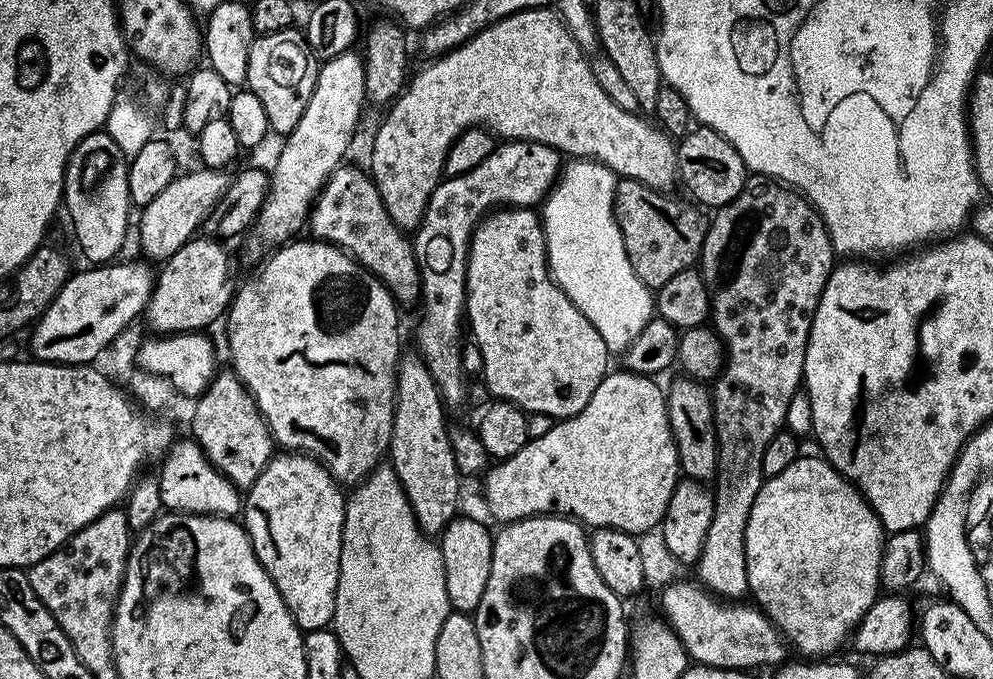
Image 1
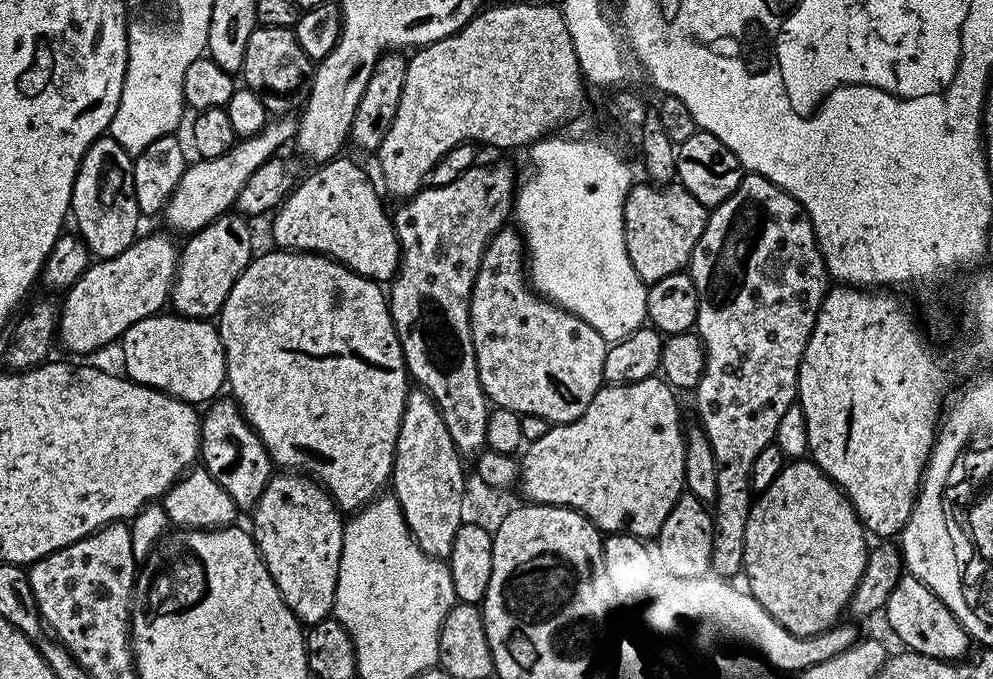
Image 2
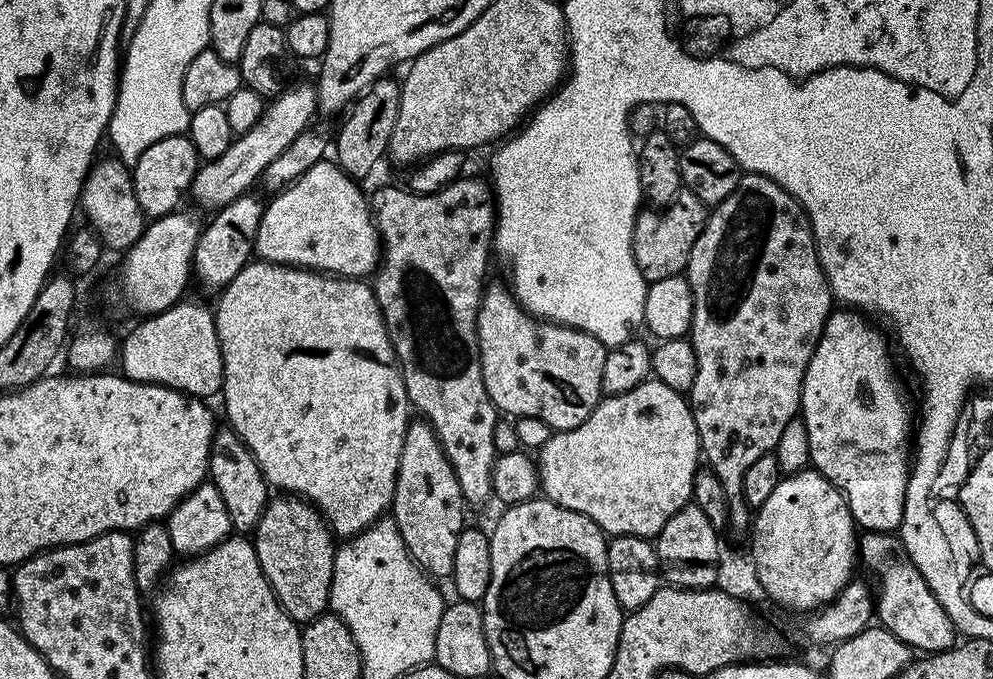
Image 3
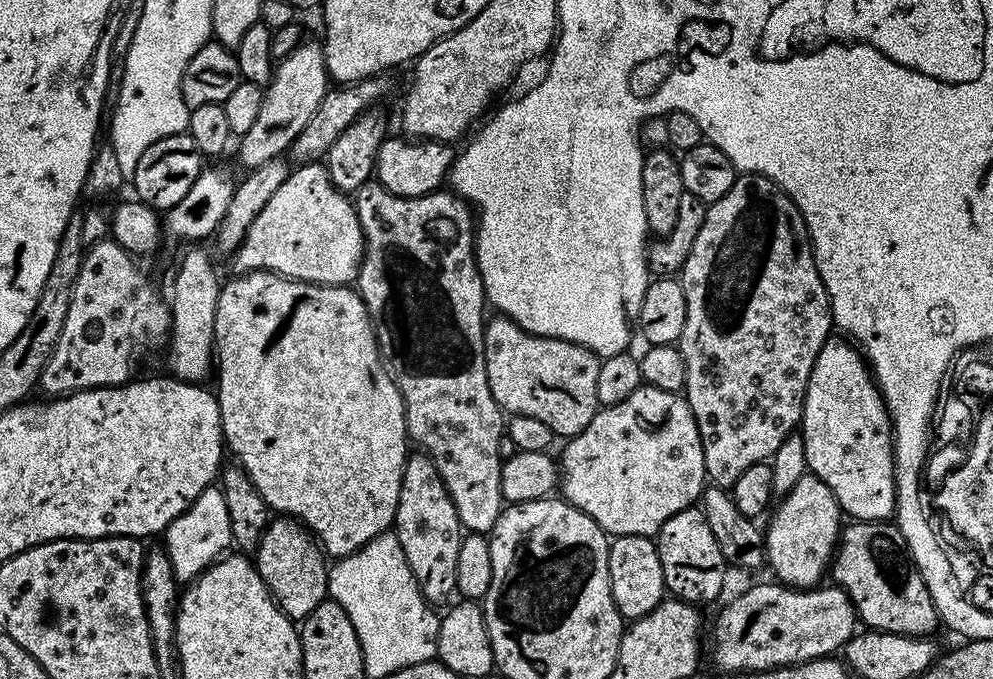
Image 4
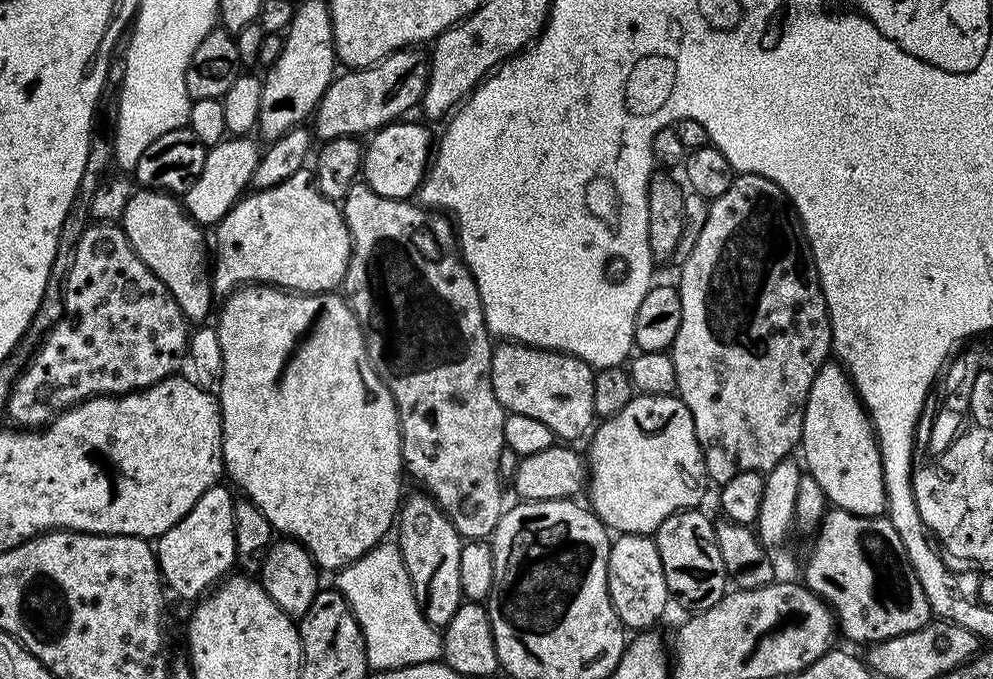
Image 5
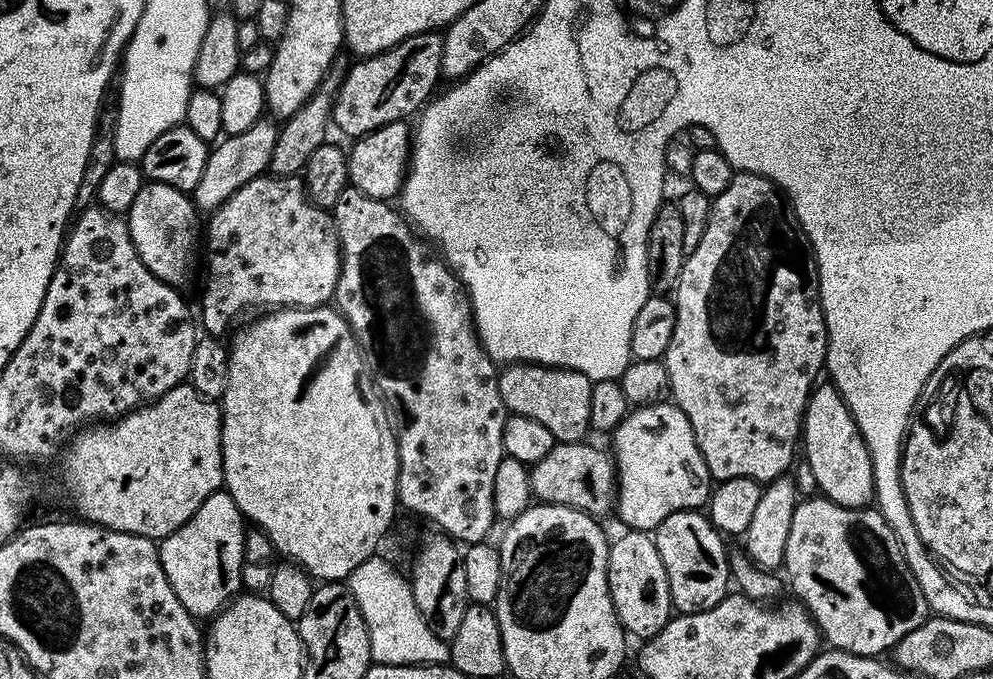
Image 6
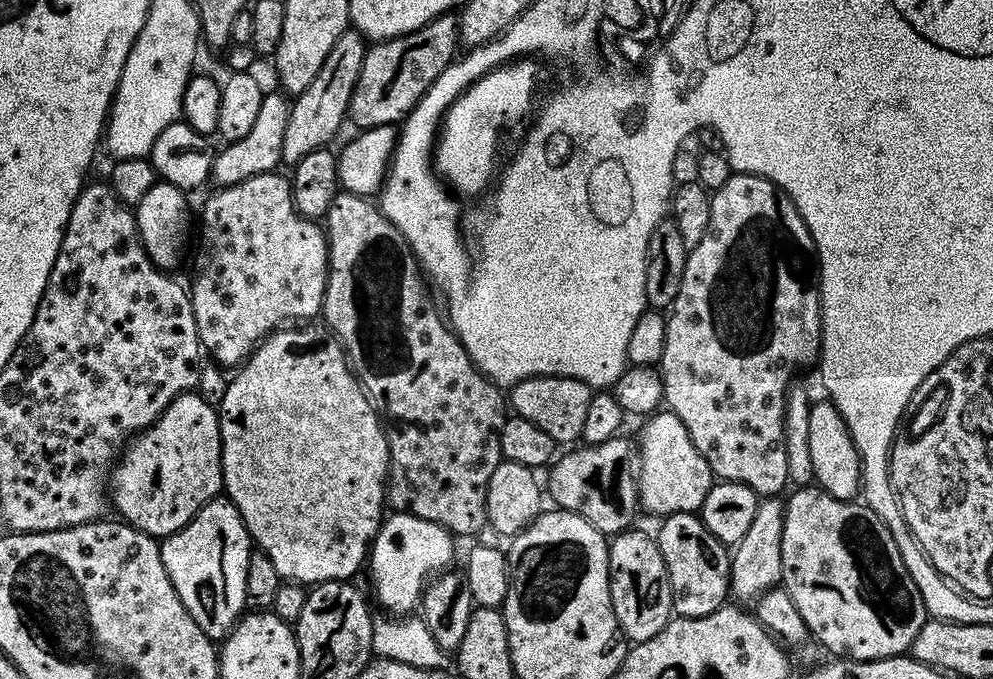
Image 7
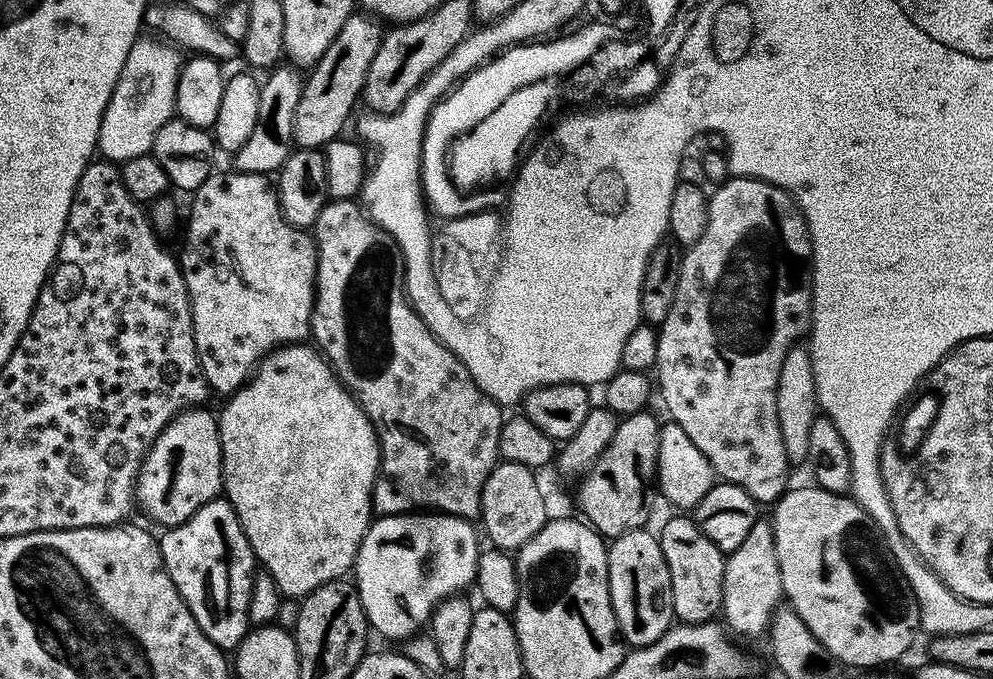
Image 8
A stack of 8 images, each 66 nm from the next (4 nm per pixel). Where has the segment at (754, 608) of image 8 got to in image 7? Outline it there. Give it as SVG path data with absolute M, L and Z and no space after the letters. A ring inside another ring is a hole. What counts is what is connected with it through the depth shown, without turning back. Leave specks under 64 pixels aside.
M780 498L761 499L758 510L754 510L753 524L747 528L742 542L734 545L730 556L730 592L733 597L737 596L737 601L755 601L781 583L784 506L785 501Z

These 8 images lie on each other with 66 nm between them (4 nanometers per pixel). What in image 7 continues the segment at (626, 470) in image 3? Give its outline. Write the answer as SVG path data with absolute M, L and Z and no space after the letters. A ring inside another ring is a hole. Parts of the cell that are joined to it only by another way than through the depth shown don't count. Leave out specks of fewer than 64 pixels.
M667 410L657 411L643 421L644 429L638 439L638 500L648 512L657 512L657 517L672 516L676 512L699 513L706 494L712 489L714 477L706 458L698 454L694 442L690 442L690 434L686 434L686 426L682 426L682 418Z

